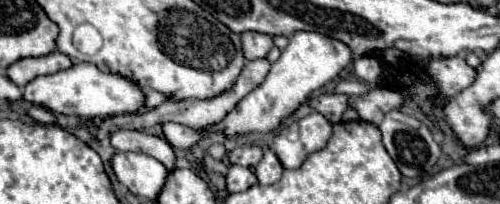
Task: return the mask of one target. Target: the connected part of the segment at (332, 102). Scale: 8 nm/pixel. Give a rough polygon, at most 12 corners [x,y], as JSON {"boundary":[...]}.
{"boundary":[[316,94],[310,106],[330,122],[348,108],[346,94]]}

